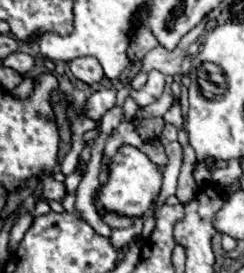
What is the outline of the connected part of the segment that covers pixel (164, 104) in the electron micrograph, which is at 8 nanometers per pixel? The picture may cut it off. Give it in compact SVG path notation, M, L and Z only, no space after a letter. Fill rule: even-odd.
M166 87L164 95L162 95L158 101L154 101L152 105L142 107L142 115L144 115L144 117L162 117L162 115L170 109L172 99L174 99L174 95L170 93L170 87Z

